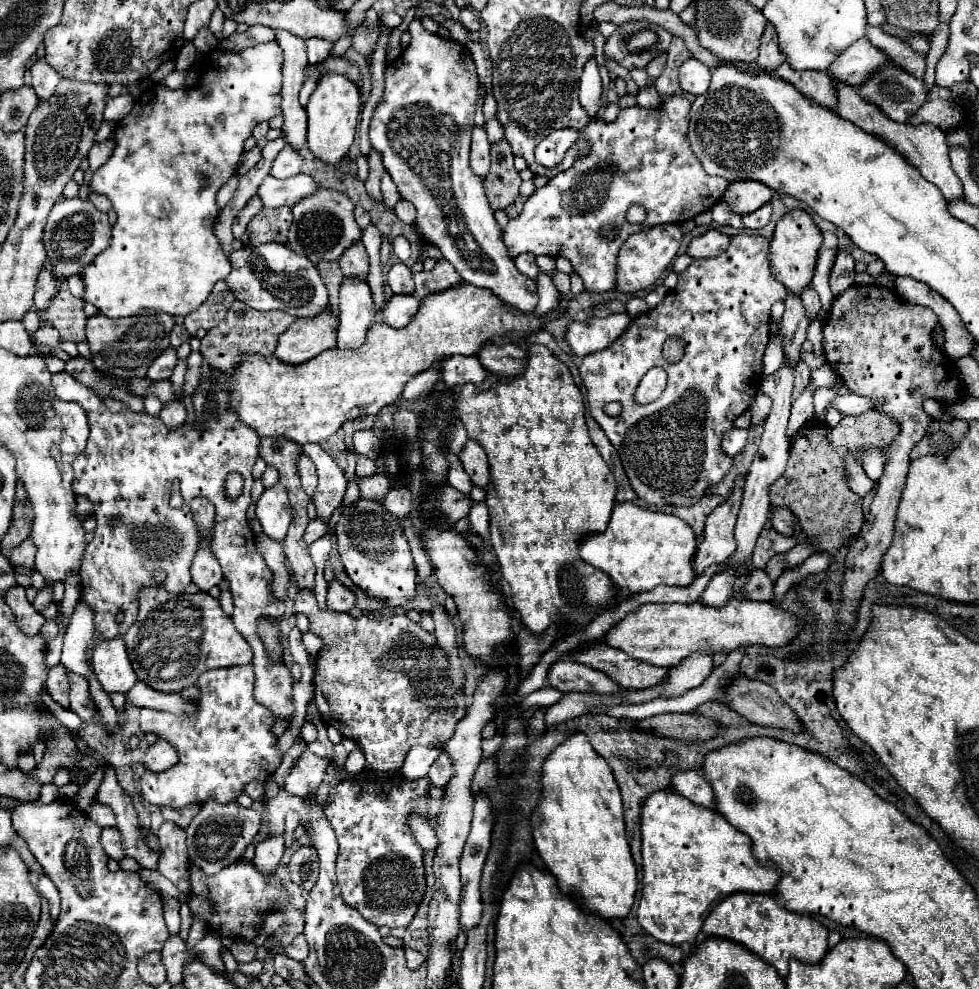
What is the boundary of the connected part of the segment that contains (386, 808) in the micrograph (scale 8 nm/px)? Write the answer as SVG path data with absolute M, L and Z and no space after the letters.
M360 771L352 775L350 779L342 781L332 793L328 805L324 805L324 813L328 821L332 823L332 829L338 839L338 859L336 859L336 877L342 891L342 899L346 905L358 909L366 921L372 925L388 925L388 927L408 927L412 921L426 889L424 879L424 865L422 865L422 847L414 841L410 829L408 829L408 813L418 811L420 815L426 813L426 789L428 779L416 779L406 781L398 773L386 773L386 775L370 775L370 771Z

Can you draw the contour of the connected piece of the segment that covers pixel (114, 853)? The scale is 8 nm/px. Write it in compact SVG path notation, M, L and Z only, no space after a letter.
M104 827L102 833L100 833L100 843L106 851L108 857L120 861L124 857L124 851L122 851L122 845L120 845L120 835L118 835L118 829L114 827Z

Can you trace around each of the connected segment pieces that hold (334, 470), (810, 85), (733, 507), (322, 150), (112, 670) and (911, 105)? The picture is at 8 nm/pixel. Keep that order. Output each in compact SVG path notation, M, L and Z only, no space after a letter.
M306 443L302 451L312 459L318 471L318 487L316 493L312 495L312 501L316 505L318 519L324 523L330 521L334 509L342 503L346 495L346 477L344 471L336 465L336 461L320 447L314 443Z
M784 61L776 75L792 83L802 95L814 99L816 103L834 109L836 107L836 91L832 85L832 79L826 71L794 71L788 61Z
M744 479L736 481L732 495L722 503L722 507L716 507L706 517L704 535L698 543L692 563L696 577L700 577L710 565L724 563L734 553L734 523L738 515L738 499L742 497L742 487Z
M328 73L318 81L306 111L308 111L308 149L326 163L338 163L354 143L358 115L360 115L360 89L342 73Z
M118 635L114 639L96 639L96 645L92 649L92 665L102 689L108 693L126 693L136 683L136 673L132 671L124 635Z
M894 65L882 67L870 81L862 83L858 91L896 121L910 121L928 97L922 79L916 79Z

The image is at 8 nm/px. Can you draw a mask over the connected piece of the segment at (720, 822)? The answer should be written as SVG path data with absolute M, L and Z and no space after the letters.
M672 789L646 795L642 817L642 899L638 923L658 941L670 945L694 943L710 905L734 891L770 893L778 883L774 865L760 865L752 855L752 841L732 827L718 811L698 807Z

